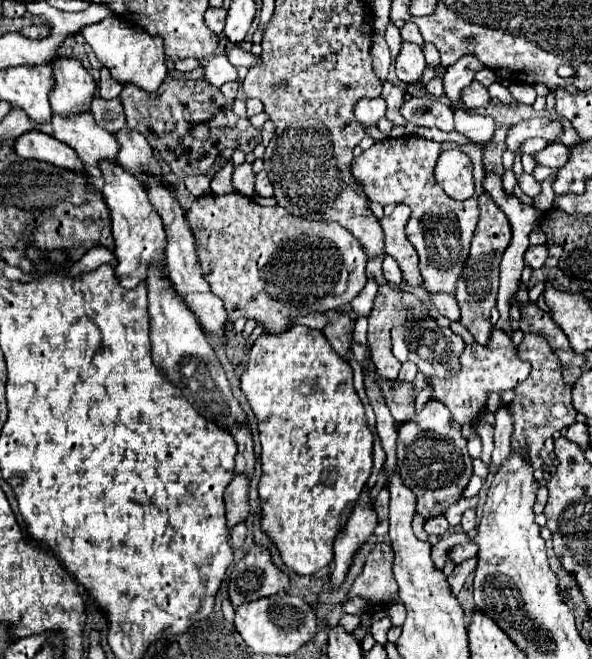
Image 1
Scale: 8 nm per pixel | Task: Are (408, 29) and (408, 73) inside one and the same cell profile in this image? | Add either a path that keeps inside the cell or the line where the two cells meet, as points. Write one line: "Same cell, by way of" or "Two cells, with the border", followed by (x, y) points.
Two cells, with the border (404, 42), (414, 43), (416, 45), (419, 45), (422, 49)

